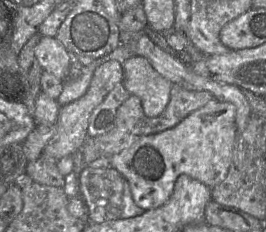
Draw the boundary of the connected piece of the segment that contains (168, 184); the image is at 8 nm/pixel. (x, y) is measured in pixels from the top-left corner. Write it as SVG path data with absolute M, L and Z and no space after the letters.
M216 99L188 115L175 127L142 137L130 148L109 156L109 160L111 167L129 182L135 203L147 211L169 200L182 174L211 189L220 184L229 172L237 134L236 107Z

